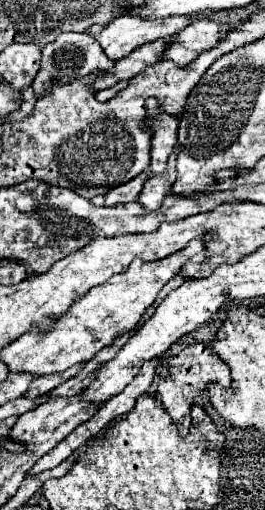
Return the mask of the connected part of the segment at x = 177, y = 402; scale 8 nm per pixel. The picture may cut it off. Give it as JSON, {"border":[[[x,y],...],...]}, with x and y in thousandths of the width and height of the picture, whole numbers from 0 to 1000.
{"border":[[[770,673],[717,676],[702,684],[687,684],[672,696],[626,700],[611,708],[604,731],[596,731],[596,775],[604,775],[604,786],[626,802],[626,810],[649,818],[649,825],[672,837],[672,845],[687,849],[687,857],[709,853],[717,802],[732,794],[732,782],[747,775],[762,775],[762,767],[777,767],[777,759],[792,751],[830,751],[838,759],[857,761],[872,747],[860,716],[823,696],[808,696],[808,688],[792,680],[777,680]]]}

